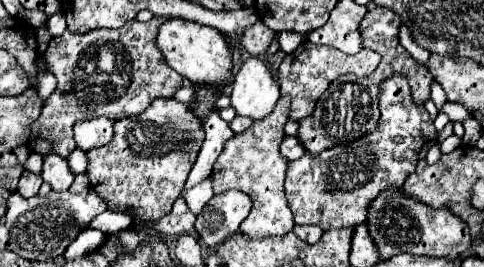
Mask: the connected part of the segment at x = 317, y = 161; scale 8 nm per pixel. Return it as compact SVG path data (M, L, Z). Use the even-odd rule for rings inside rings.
M394 74L380 82L380 120L374 132L340 146L332 146L322 150L318 156L310 156L308 152L288 164L286 170L286 198L288 206L294 214L296 224L316 224L322 230L330 228L344 228L344 226L358 226L366 220L368 208L372 200L388 188L402 188L404 180L416 170L416 164L426 158L428 150L438 142L438 132L432 124L430 114L424 106L418 106L412 100L412 92L408 80L402 74Z

